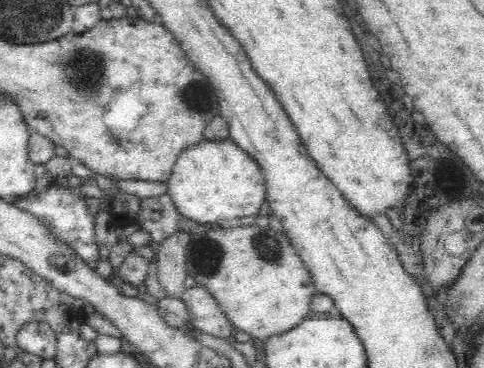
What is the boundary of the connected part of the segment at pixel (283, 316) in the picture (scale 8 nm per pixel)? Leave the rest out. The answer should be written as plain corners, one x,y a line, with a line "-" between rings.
234,222
203,225
199,229
203,229
203,231
201,231
201,233
193,233
192,231
188,243
186,250
186,271
194,278
197,285
207,288
207,291
218,301
222,313
227,316
227,319
229,319
235,328
250,334
254,339
266,340
270,335
283,333
283,331
287,331
287,329
299,325
299,323
305,319
305,316
311,312
310,301
317,292
311,272
308,267
305,267
303,260
299,257
298,251
295,251
295,248
289,239
287,239
286,233
283,232
283,230
279,231
270,225
268,225
268,227
261,227
255,223
253,225
236,225

